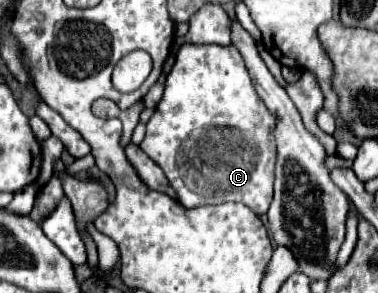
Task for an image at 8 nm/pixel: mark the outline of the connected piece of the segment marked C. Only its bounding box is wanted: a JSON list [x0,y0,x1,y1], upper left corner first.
[141,44,277,216]

